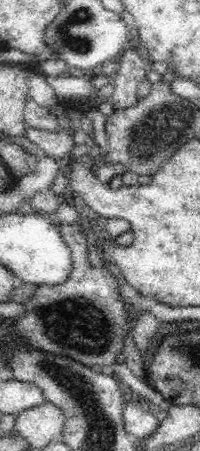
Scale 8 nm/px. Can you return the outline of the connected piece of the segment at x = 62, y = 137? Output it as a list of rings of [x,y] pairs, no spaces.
[[[28,127],[23,136],[54,160],[64,159],[74,145],[72,133],[66,128],[58,130],[58,132],[50,132]]]

